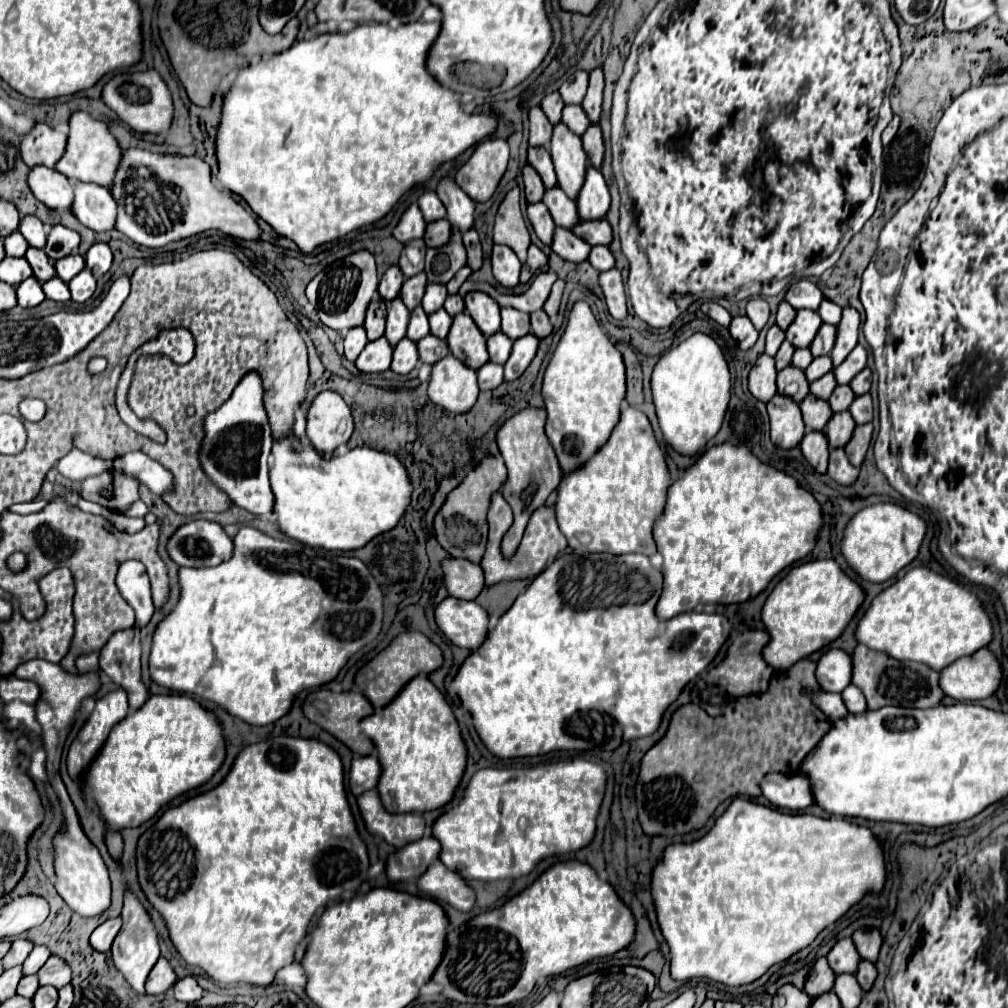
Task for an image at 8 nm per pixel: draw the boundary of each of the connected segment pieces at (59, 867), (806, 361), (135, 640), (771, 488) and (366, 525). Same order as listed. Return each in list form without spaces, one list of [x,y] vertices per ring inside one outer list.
[[[65,832],[55,838],[55,874],[57,874],[55,888],[59,896],[81,916],[99,916],[111,906],[111,880],[107,866],[89,838],[85,836],[79,836],[79,840],[69,838],[71,836]]]
[[[799,348],[799,350],[795,350],[795,356],[793,356],[791,364],[797,366],[797,368],[801,368],[801,370],[805,370],[811,364],[811,360],[813,360],[811,350],[809,348]]]
[[[139,628],[115,632],[99,656],[101,670],[131,696],[131,710],[147,700],[147,688],[141,682],[141,636]]]
[[[725,442],[709,448],[671,484],[667,508],[655,524],[657,550],[665,558],[663,574],[667,580],[657,616],[669,620],[681,612],[695,610],[697,604],[741,604],[757,598],[781,570],[803,560],[815,548],[823,524],[821,504],[795,478],[763,464],[747,446]]]
[[[295,434],[273,442],[273,452],[275,464],[271,466],[271,488],[275,492],[277,524],[283,534],[307,546],[325,550],[363,548],[375,536],[393,530],[411,504],[413,482],[405,464],[395,454],[373,448],[355,448],[345,456],[333,456],[329,462],[325,462],[313,448],[303,446]]]

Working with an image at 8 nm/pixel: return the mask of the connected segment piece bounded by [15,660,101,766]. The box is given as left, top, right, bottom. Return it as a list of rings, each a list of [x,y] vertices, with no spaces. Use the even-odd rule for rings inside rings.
[[[29,660],[15,670],[17,678],[33,680],[43,688],[43,698],[37,702],[37,720],[43,726],[43,742],[47,750],[47,766],[59,766],[59,758],[63,752],[65,738],[69,734],[69,726],[75,722],[81,704],[85,698],[91,698],[101,688],[99,672],[87,674],[71,674],[59,664],[51,664],[47,660]]]

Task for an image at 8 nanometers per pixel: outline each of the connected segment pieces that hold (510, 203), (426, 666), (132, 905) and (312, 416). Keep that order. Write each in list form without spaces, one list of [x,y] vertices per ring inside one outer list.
[[[513,188],[497,210],[493,240],[495,244],[509,246],[521,262],[527,260],[527,248],[531,244],[531,238],[519,208],[519,188]]]
[[[407,632],[403,636],[397,636],[387,650],[383,650],[375,660],[371,660],[371,664],[367,664],[357,674],[355,682],[359,688],[365,688],[367,698],[375,708],[385,708],[417,674],[431,674],[439,670],[441,664],[443,664],[443,652],[437,644],[433,644],[421,632]]]
[[[129,890],[125,892],[125,906],[123,906],[121,918],[123,918],[123,928],[117,934],[113,948],[111,948],[113,962],[123,972],[123,976],[131,984],[131,988],[137,994],[145,994],[145,988],[143,988],[145,980],[159,958],[159,936],[157,936],[157,930],[155,930],[155,924],[153,924],[149,912],[143,908],[141,900]]]
[[[321,392],[307,414],[307,436],[315,450],[333,452],[353,434],[353,416],[337,392]]]

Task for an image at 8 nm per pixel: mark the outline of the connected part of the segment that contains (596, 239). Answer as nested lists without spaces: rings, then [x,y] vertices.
[[[593,220],[593,222],[579,222],[573,228],[575,236],[585,240],[591,246],[609,246],[613,242],[613,230],[607,220]]]

